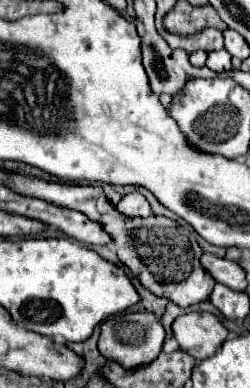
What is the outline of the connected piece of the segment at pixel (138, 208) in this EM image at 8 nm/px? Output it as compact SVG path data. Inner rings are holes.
M129 193L117 203L117 211L121 211L125 217L149 217L151 207L139 193Z

